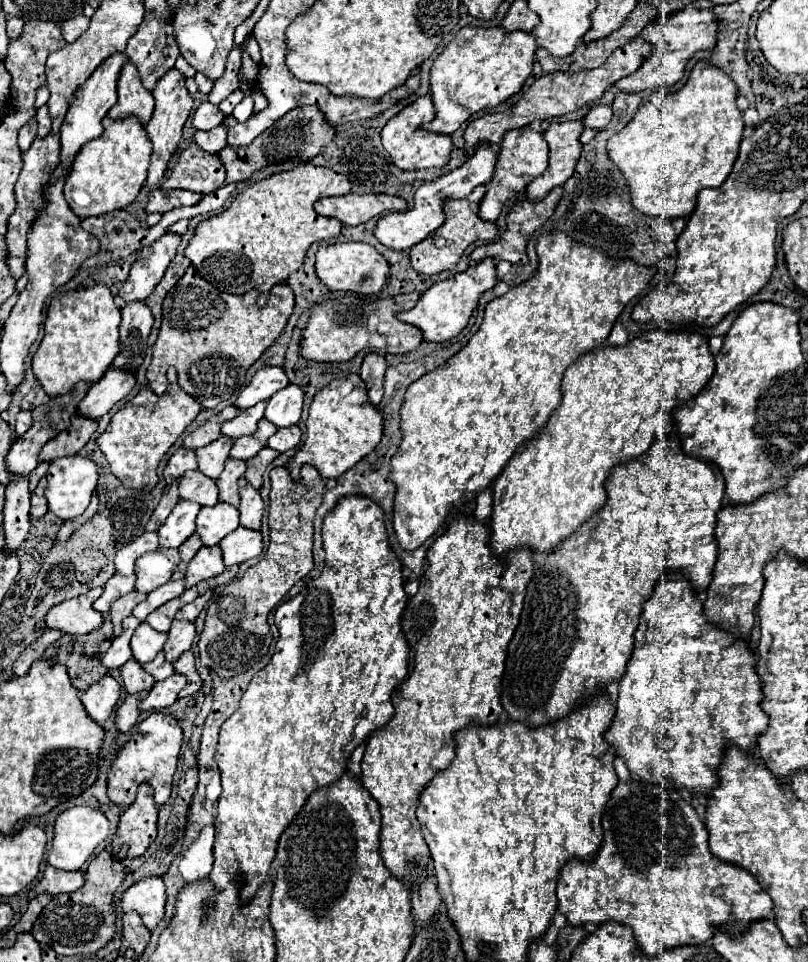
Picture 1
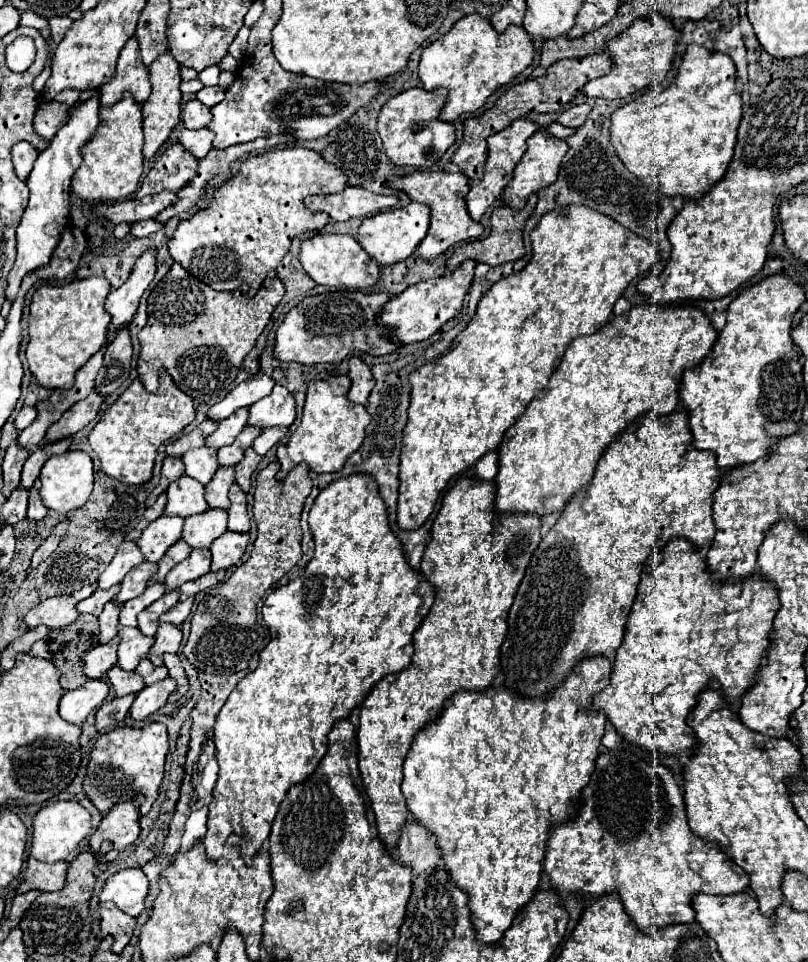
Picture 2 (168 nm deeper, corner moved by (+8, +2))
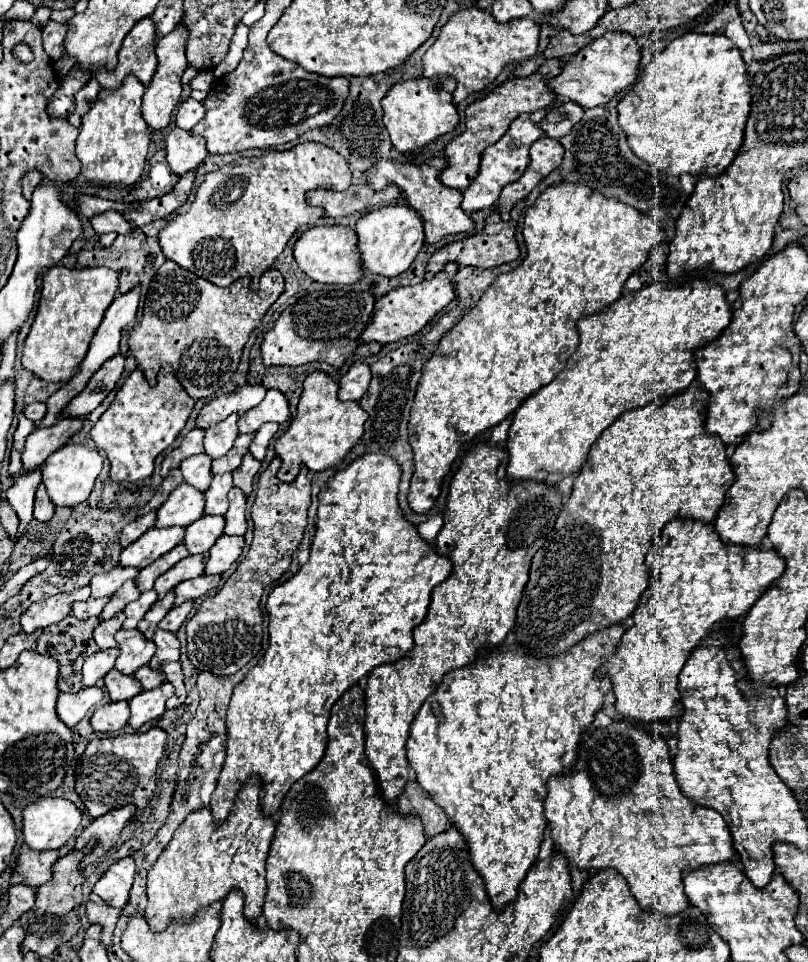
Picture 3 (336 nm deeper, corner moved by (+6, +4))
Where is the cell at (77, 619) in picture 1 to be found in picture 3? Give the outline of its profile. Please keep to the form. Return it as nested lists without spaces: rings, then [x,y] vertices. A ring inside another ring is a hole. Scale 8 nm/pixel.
[[[83,586],[71,594],[57,594],[47,600],[39,600],[31,604],[21,616],[23,632],[31,634],[37,628],[47,628],[53,622],[61,622],[61,618],[71,614],[71,604],[75,600],[87,600],[91,596],[91,588]]]

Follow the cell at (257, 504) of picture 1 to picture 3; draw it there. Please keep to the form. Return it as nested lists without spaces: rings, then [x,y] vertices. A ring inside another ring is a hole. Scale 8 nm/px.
[[[231,488],[229,492],[229,510],[225,514],[225,534],[243,536],[247,532],[247,518],[245,518],[245,494],[239,488]]]

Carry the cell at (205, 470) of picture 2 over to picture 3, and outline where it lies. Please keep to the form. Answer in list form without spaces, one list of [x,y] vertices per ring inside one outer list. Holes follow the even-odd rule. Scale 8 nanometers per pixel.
[[[197,454],[197,456],[189,456],[181,462],[181,474],[183,480],[191,486],[195,486],[197,490],[205,492],[211,484],[211,458],[205,454]]]

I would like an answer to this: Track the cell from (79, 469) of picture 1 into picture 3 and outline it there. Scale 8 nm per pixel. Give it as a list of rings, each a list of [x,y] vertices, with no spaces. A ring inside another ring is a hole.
[[[65,444],[57,452],[53,452],[43,466],[43,484],[47,488],[47,494],[55,506],[77,506],[85,502],[93,490],[93,484],[101,472],[103,458],[97,450],[81,446],[81,444]]]

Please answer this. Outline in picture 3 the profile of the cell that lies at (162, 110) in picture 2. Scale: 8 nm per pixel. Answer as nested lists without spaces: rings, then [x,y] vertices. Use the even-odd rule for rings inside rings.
[[[179,24],[171,34],[167,34],[165,38],[161,38],[157,42],[157,72],[149,84],[149,88],[143,94],[143,120],[147,122],[147,126],[151,130],[163,130],[169,126],[171,122],[171,114],[175,110],[175,106],[179,104],[179,96],[181,96],[181,74],[187,68],[187,60],[185,60],[185,40],[187,40],[187,30]]]

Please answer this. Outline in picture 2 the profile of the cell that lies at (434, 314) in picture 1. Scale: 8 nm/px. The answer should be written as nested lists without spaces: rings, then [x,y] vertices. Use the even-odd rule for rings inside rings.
[[[467,260],[455,272],[409,286],[405,292],[393,296],[383,306],[383,310],[377,318],[377,324],[383,326],[385,334],[397,344],[409,344],[409,342],[419,342],[419,340],[429,338],[433,332],[437,332],[441,328],[441,324],[445,324],[447,320],[451,320],[453,316],[457,316],[461,312],[463,298],[473,280],[473,270],[475,270],[475,262]]]

